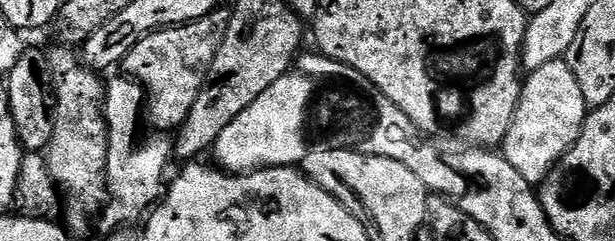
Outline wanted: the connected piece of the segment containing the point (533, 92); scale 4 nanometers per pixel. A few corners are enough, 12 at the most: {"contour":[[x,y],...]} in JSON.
{"contour":[[573,69],[523,79],[501,154],[542,184],[588,114]]}

